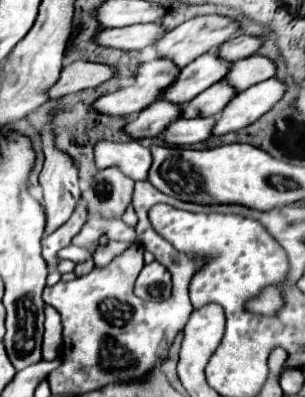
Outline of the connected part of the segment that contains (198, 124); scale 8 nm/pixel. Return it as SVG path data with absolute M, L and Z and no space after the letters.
M193 117L193 119L177 119L167 127L163 137L173 145L193 145L207 141L215 127L215 117Z

